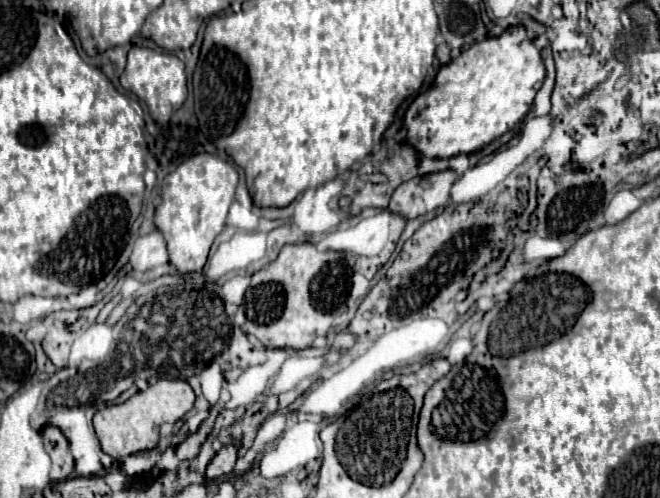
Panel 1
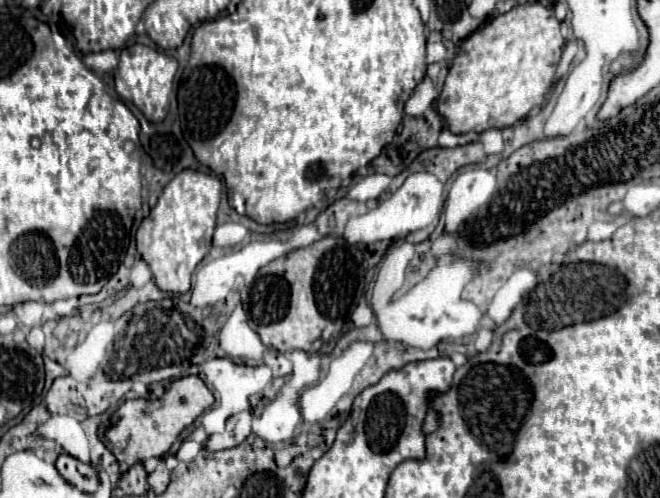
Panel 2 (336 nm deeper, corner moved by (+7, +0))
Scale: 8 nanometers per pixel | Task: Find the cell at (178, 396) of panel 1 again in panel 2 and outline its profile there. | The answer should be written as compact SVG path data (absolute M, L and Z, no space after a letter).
M181 377L173 381L171 389L167 389L161 399L125 401L117 411L119 421L115 421L115 425L105 431L105 441L111 443L107 447L111 451L119 449L123 455L123 463L127 463L129 467L139 461L147 461L149 457L163 457L177 441L181 431L187 429L213 403L215 403L213 393L199 377Z

